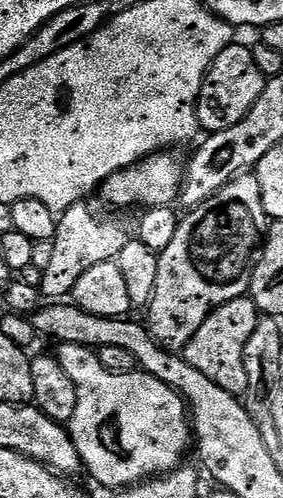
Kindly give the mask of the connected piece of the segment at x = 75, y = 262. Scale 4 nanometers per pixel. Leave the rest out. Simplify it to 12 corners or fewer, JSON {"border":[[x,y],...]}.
{"border":[[91,203],[59,213],[45,297],[115,261],[130,228]]}

